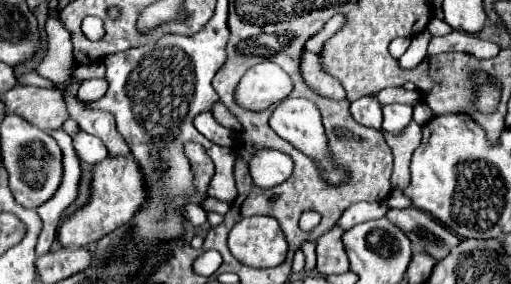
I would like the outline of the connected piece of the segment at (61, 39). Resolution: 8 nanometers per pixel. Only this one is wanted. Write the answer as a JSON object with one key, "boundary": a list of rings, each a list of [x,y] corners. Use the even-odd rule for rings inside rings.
{"boundary":[[[51,16],[47,20],[47,42],[49,42],[49,50],[43,58],[43,62],[37,68],[37,74],[45,80],[53,80],[53,84],[65,86],[65,82],[71,78],[73,74],[73,44],[71,44],[71,36],[69,32],[63,28],[63,24]]]}

